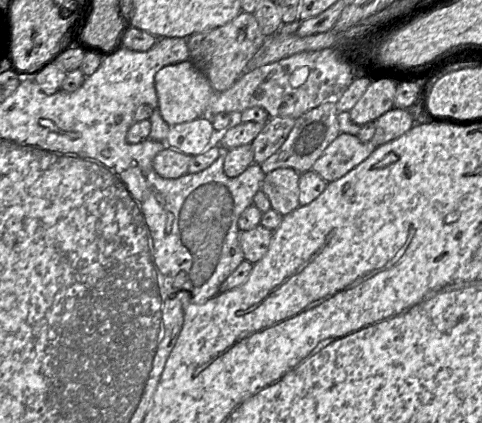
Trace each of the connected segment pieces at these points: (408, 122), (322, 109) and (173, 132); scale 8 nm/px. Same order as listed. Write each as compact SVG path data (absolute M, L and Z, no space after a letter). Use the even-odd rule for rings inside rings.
M395 107L374 122L376 130L371 142L376 148L399 138L415 125L415 121L407 109Z
M334 100L326 101L297 118L284 144L261 163L260 167L265 174L278 168L291 168L300 174L310 171L316 160L339 134L336 103Z
M210 117L171 126L165 143L168 147L189 156L197 156L213 145L216 131Z

